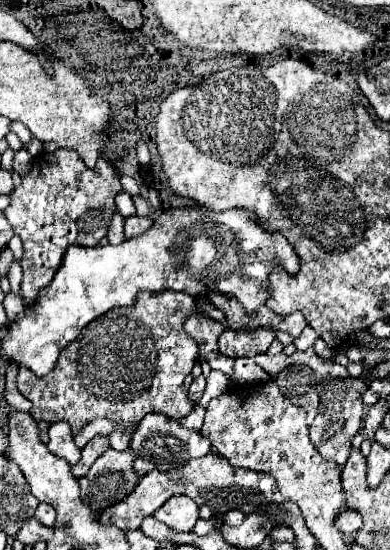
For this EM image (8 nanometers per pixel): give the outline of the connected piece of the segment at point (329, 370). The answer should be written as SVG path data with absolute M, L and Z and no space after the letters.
M309 347L307 351L301 353L301 359L297 363L309 365L315 373L315 387L319 391L321 403L319 403L319 413L313 421L313 425L309 427L311 433L311 443L315 445L315 449L319 453L325 455L325 459L331 459L337 467L343 467L349 453L351 453L351 439L355 437L355 433L361 429L361 421L363 421L363 393L365 393L365 383L361 379L355 379L349 375L349 371L343 365L337 365L333 361L325 361L321 359L313 347Z

